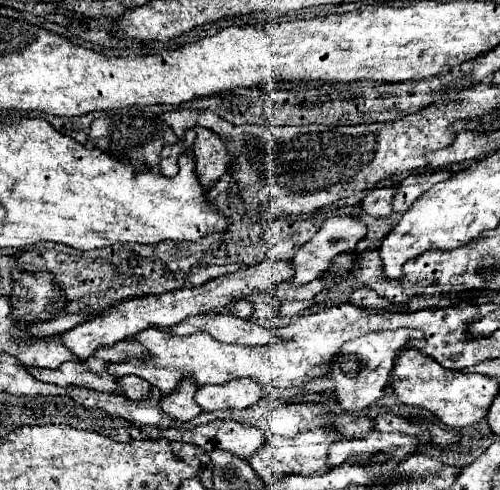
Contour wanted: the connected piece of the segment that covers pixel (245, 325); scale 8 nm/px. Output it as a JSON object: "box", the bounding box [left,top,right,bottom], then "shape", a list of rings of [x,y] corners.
{"box":[162,313,276,345],"shape":[[[222,313],[188,317],[186,321],[182,321],[182,325],[174,325],[174,329],[162,329],[162,331],[170,331],[178,335],[192,335],[204,331],[222,343],[240,343],[240,345],[258,345],[258,343],[262,345],[262,341],[266,345],[276,341],[270,329],[252,323],[250,319],[238,319]]]}

